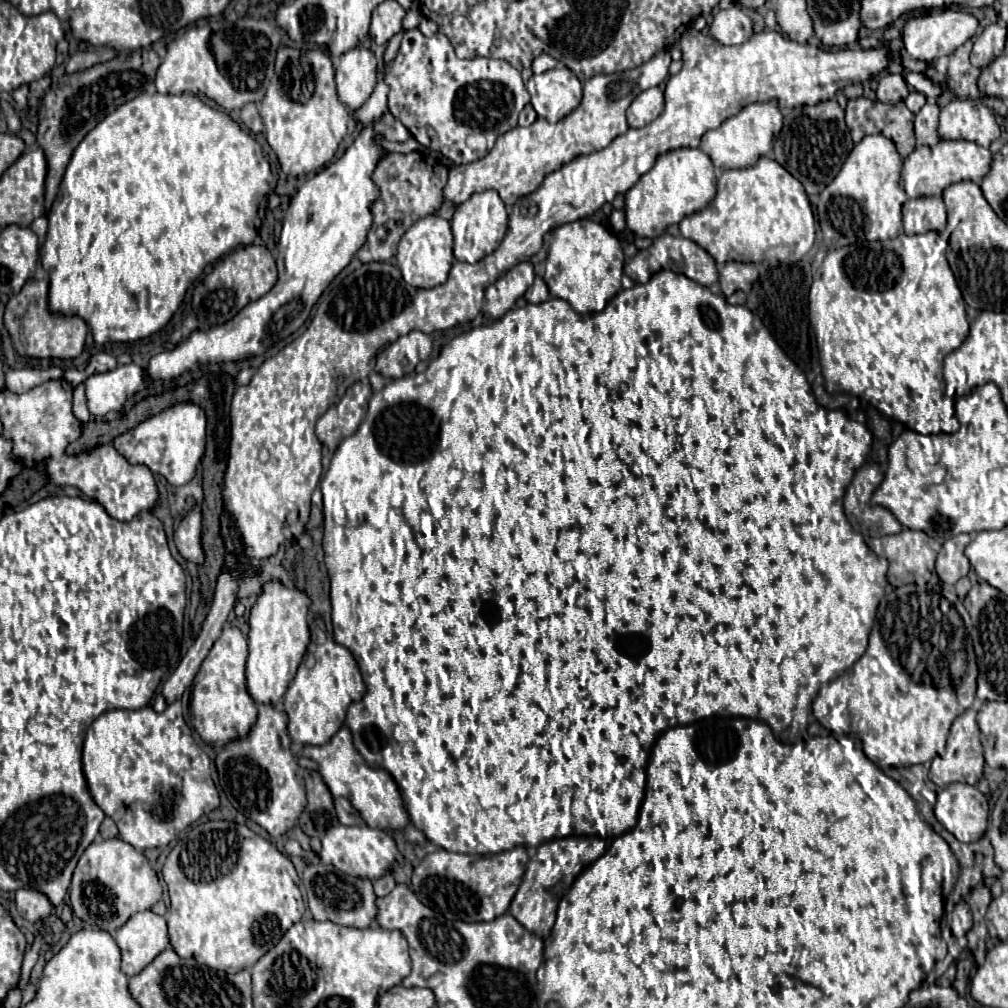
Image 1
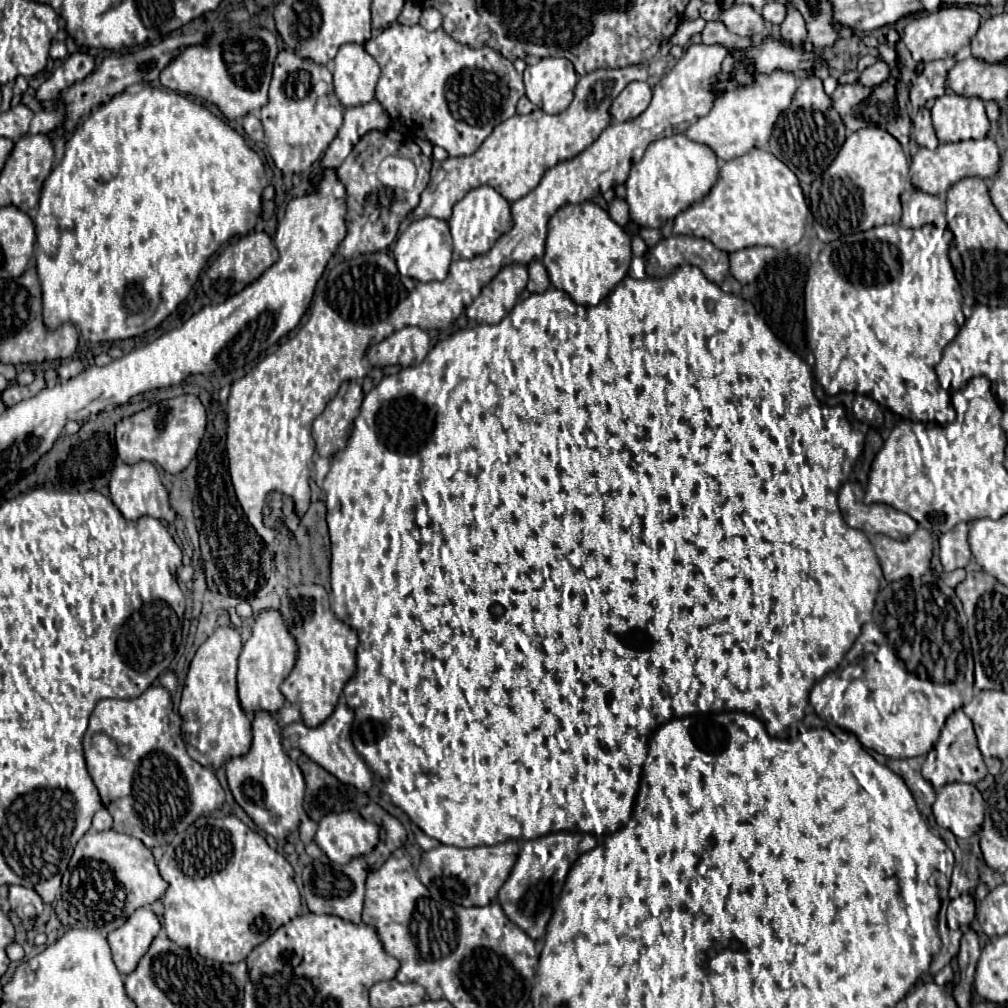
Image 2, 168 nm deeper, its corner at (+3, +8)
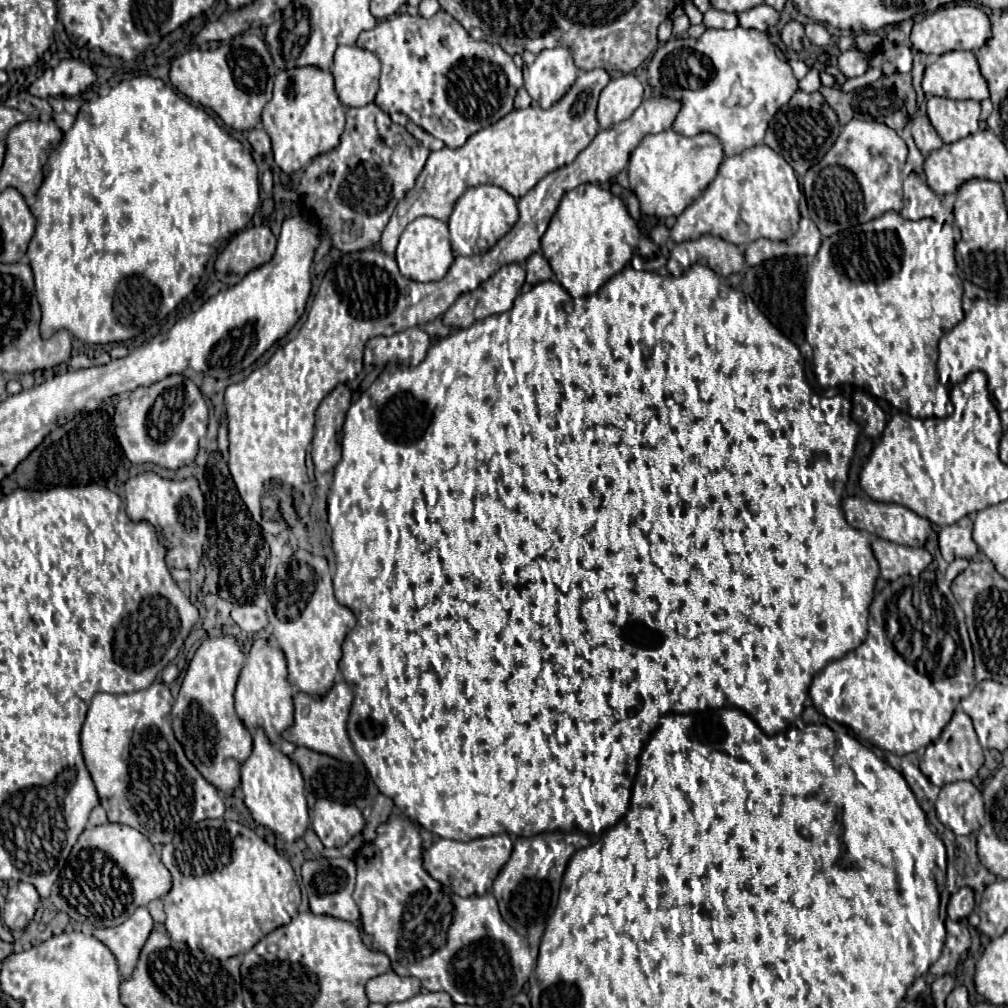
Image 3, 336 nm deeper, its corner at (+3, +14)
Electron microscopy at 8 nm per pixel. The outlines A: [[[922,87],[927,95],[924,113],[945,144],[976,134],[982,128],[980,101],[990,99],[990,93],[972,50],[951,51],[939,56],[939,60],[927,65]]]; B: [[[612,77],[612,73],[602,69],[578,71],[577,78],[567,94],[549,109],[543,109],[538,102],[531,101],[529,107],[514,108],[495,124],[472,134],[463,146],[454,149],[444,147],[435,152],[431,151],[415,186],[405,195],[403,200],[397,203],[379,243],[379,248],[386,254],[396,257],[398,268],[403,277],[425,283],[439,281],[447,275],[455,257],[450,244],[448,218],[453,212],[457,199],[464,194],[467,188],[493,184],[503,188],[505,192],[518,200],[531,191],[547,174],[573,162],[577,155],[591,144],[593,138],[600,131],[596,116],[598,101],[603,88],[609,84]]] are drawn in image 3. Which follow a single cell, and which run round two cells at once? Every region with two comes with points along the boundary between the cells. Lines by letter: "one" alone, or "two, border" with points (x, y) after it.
A: two, border (927, 96), (938, 95), (952, 99), (968, 98), (979, 101)
B: two, border (447, 221), (431, 215), (420, 215), (413, 219), (398, 237), (395, 255)

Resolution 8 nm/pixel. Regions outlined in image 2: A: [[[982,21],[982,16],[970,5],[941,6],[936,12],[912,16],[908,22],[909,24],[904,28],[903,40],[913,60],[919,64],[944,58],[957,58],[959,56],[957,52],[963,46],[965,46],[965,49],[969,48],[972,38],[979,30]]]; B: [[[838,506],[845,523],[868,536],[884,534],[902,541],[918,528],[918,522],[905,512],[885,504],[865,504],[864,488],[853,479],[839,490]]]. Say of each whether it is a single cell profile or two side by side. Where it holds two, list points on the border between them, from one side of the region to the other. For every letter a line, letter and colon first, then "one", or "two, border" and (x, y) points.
A: one
B: one

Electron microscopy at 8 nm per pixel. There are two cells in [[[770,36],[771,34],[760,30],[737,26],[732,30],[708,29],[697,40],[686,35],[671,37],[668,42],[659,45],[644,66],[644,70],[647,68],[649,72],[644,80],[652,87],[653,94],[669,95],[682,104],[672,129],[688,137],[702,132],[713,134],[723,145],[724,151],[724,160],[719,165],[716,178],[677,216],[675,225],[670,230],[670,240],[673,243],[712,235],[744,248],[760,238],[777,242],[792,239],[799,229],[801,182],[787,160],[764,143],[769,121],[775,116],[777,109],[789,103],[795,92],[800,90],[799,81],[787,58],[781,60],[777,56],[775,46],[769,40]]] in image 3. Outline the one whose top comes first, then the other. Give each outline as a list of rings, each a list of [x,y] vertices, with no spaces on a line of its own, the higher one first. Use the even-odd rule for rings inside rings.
[[[737,26],[732,30],[708,29],[694,40],[686,35],[671,37],[666,43],[659,45],[654,55],[645,64],[649,76],[645,82],[651,87],[654,95],[669,95],[677,99],[681,105],[672,129],[682,136],[693,137],[702,132],[713,134],[723,145],[724,157],[736,156],[747,148],[764,143],[769,121],[775,116],[777,109],[789,103],[799,89],[799,81],[793,73],[787,58],[781,60],[771,44],[771,34],[755,29],[743,29]]]
[[[765,143],[757,144],[736,156],[724,157],[716,178],[677,216],[670,240],[680,243],[712,235],[744,248],[760,238],[777,242],[792,239],[800,226],[801,189],[787,160]]]

